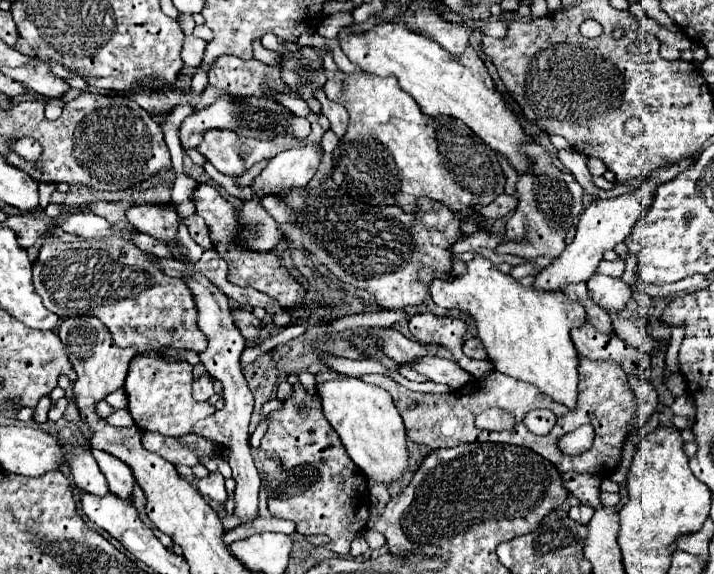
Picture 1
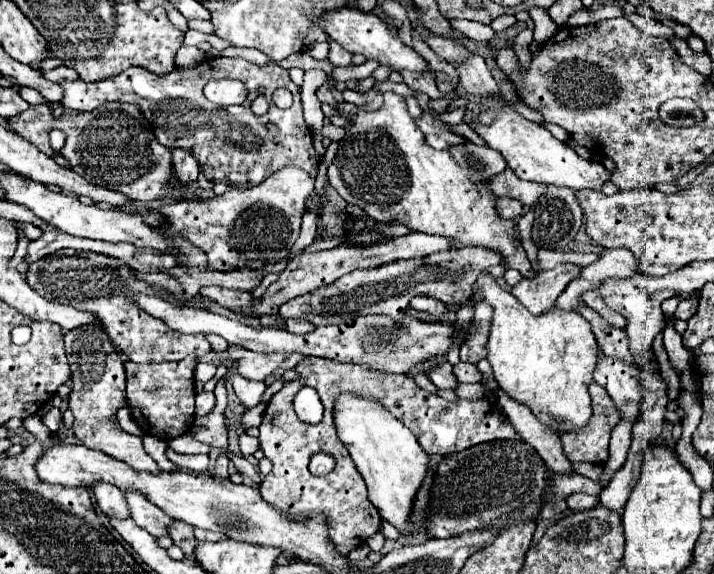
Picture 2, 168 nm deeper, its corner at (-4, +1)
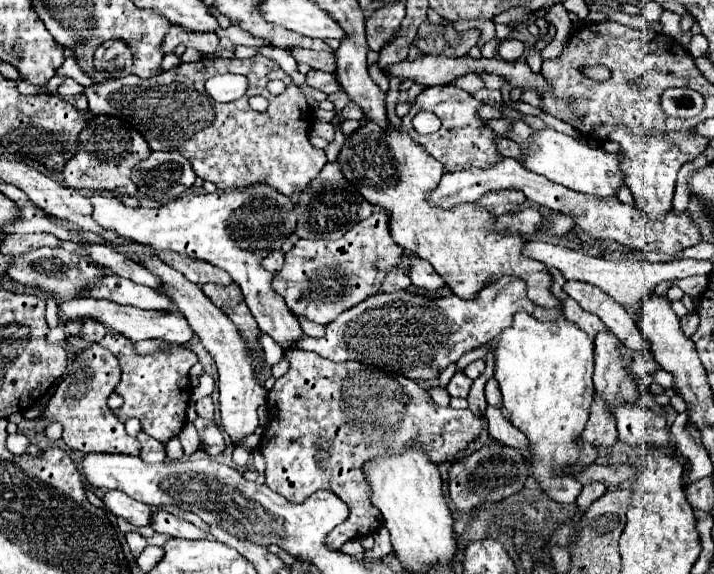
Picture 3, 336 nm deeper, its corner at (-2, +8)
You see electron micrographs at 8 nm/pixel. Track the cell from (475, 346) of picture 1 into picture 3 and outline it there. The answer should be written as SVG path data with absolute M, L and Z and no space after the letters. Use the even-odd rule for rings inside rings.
M491 378L485 386L485 396L487 396L487 404L489 406L495 406L495 408L501 408L501 392L499 392L499 386L497 386L497 380Z

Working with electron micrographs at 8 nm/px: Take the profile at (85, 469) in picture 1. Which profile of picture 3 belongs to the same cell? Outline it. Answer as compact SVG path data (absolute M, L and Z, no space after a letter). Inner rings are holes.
M111 490L105 494L103 502L107 504L107 508L115 514L125 518L127 522L131 522L133 526L149 526L151 524L151 514L153 514L153 506L137 502L133 498L129 498L127 494L121 494L119 490Z

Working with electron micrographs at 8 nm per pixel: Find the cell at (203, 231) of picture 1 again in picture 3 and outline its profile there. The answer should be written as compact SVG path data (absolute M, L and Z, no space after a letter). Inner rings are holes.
M253 184L241 190L215 190L211 194L185 192L161 208L129 208L121 200L105 196L93 196L91 202L95 222L105 228L117 230L117 234L151 248L189 254L227 270L241 286L245 302L261 332L271 336L283 350L293 348L301 338L305 338L297 318L289 314L283 298L273 292L273 274L261 266L261 260L269 252L279 250L295 230L297 220L289 196L277 194L265 184Z

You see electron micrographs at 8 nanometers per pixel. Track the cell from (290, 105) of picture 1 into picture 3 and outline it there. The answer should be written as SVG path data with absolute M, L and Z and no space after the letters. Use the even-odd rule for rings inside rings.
M309 70L307 72L307 84L315 90L321 90L325 94L333 94L337 92L341 86L337 86L337 80L333 74L327 72L319 72L319 70Z

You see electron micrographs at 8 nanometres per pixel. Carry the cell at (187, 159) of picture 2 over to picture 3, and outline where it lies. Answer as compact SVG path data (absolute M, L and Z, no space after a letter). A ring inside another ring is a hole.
M151 152L133 170L137 192L165 204L181 196L195 182L195 172L187 158L177 152Z

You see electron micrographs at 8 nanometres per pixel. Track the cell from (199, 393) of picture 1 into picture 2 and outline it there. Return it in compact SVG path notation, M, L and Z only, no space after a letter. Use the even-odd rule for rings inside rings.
M199 391L195 396L195 415L203 417L215 407L215 393L211 391Z

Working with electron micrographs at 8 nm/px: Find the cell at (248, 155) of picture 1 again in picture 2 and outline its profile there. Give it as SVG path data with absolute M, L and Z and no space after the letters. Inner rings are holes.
M213 57L201 61L191 69L177 67L175 71L163 77L141 67L129 67L121 75L103 81L85 83L81 79L77 81L63 79L59 81L59 85L63 87L61 105L73 111L91 111L107 101L123 101L139 105L147 121L153 125L157 141L171 149L175 147L191 149L205 177L215 183L223 181L233 187L245 189L265 181L271 173L275 173L275 169L281 169L283 165L299 165L313 177L317 175L317 163L311 159L311 155L315 153L313 135L303 121L299 87L291 81L289 71L277 63L255 65L239 57L233 59ZM223 77L239 79L245 83L247 99L241 105L219 107L205 99L203 95L205 83ZM277 87L285 87L293 93L293 105L289 109L277 109L277 105L273 105L271 95ZM259 95L263 95L269 101L269 111L265 113L265 117L257 117L251 111L251 103ZM271 121L277 125L277 141L271 139L271 131L267 129L267 123Z

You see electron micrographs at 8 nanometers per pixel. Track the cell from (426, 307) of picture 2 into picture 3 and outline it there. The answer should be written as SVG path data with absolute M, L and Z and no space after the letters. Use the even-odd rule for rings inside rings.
M413 256L411 260L413 260L413 262L411 262L411 266L405 270L405 274L411 278L413 286L423 288L423 290L431 290L431 292L435 292L435 290L439 290L439 288L445 286L443 278L433 270L433 266L431 266L429 262L425 262L425 260L417 258L417 256Z

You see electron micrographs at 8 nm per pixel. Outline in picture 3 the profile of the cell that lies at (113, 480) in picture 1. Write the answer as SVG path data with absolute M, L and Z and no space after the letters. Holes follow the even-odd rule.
M155 510L153 518L151 518L151 526L155 532L161 534L169 534L175 538L185 538L185 540L199 540L199 538L207 538L207 534L203 530L199 530L197 526L181 520L179 516Z

